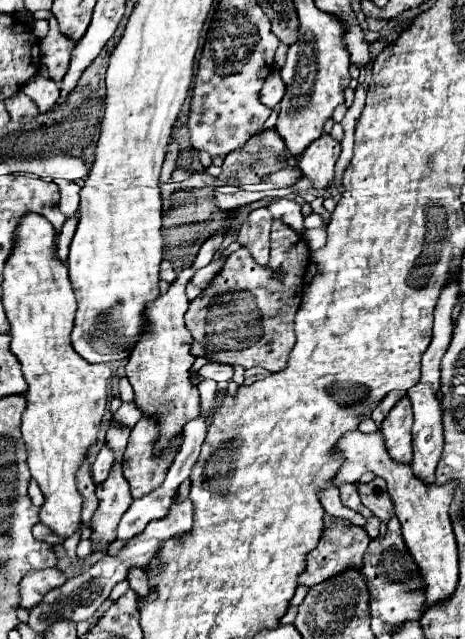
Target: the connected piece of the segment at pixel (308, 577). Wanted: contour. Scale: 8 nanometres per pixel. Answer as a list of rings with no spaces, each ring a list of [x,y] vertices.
[[[325,516],[323,520],[323,534],[321,540],[317,544],[317,548],[309,554],[307,558],[307,568],[303,570],[303,574],[299,576],[299,584],[311,588],[327,578],[333,578],[345,570],[361,570],[363,568],[363,554],[365,548],[369,546],[369,536],[365,534],[365,530],[361,530],[359,526],[351,524],[349,520],[343,518],[335,518],[335,516]]]

